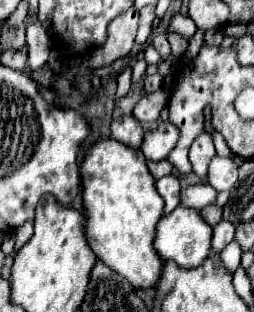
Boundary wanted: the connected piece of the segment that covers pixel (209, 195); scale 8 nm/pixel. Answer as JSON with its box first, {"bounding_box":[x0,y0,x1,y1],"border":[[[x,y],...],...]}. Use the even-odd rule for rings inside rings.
{"bounding_box":[182,183,218,209],"border":[[[200,183],[200,185],[182,189],[182,205],[184,207],[204,209],[204,207],[216,203],[216,197],[218,197],[218,191],[208,183]]]}

